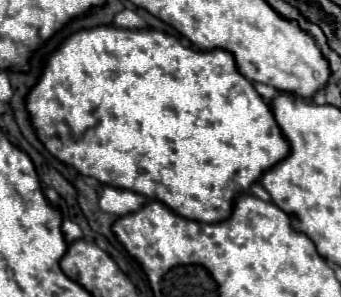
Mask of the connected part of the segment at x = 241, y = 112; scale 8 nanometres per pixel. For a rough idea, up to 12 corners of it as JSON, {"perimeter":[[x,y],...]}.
{"perimeter":[[66,37],[28,95],[62,163],[200,223],[290,153],[224,49]]}

